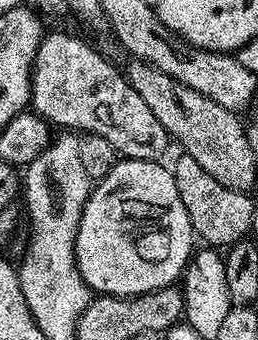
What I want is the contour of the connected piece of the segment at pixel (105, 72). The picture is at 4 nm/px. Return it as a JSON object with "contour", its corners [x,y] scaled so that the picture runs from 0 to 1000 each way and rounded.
{"contour":[[[186,97],[120,191],[112,312],[202,374],[260,388],[372,394],[438,424],[450,456],[566,476],[628,468],[655,397],[593,341],[578,306],[492,244],[492,221],[384,147],[283,100]]]}

